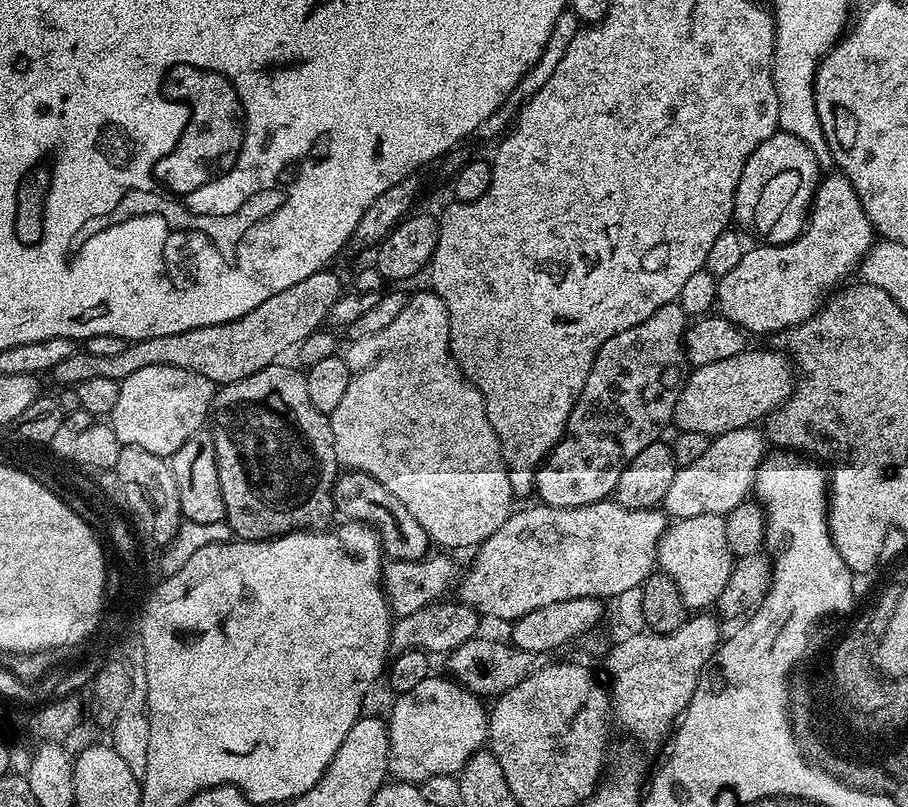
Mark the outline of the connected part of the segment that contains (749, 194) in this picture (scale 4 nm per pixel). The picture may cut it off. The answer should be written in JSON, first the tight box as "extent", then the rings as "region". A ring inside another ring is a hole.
{"extent":[735,130,821,244],"region":[[[778,130],[752,151],[743,167],[735,190],[735,223],[767,243],[788,244],[797,239],[807,224],[821,174],[814,152],[800,138]]]}

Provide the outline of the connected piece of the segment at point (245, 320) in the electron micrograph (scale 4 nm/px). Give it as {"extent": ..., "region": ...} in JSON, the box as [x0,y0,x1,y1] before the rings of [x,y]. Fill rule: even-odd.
{"extent":[50,268,344,387],"region":[[[325,268],[315,272],[289,289],[266,298],[254,310],[230,322],[195,327],[182,334],[131,341],[123,351],[113,356],[96,356],[88,351],[75,351],[66,362],[60,362],[52,368],[50,378],[59,387],[75,387],[87,379],[98,377],[122,381],[146,366],[164,365],[198,373],[216,386],[241,381],[264,369],[266,365],[275,363],[288,348],[297,347],[309,334],[321,329],[321,323],[324,320],[326,322],[331,315],[334,302],[344,293],[339,276],[332,270]]]}

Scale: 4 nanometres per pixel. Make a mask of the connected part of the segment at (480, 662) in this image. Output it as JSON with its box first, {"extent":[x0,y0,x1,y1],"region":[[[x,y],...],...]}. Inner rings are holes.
{"extent":[447,638,550,698],"region":[[[473,638],[458,646],[452,652],[447,653],[447,671],[451,679],[461,684],[463,688],[470,689],[475,696],[481,698],[495,698],[518,686],[522,678],[534,674],[540,668],[545,668],[550,663],[547,652],[527,652],[504,644],[500,640],[480,640]],[[452,671],[452,672],[451,672]],[[489,696],[489,697],[488,697]]]}

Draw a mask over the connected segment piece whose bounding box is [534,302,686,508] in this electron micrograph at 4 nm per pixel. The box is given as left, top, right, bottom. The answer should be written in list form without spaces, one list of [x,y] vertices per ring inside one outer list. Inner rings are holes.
[[[673,302],[662,306],[658,310],[654,310],[654,314],[650,314],[650,318],[638,322],[638,326],[634,326],[630,330],[622,330],[622,334],[610,338],[604,343],[602,350],[598,350],[594,366],[586,378],[586,386],[582,386],[582,394],[576,399],[576,405],[568,419],[568,430],[564,439],[558,441],[552,447],[552,451],[548,453],[544,463],[534,473],[534,492],[537,497],[540,495],[539,503],[541,505],[550,508],[577,508],[578,506],[593,504],[599,500],[609,499],[615,493],[618,486],[618,478],[622,478],[622,470],[626,470],[626,466],[630,466],[630,462],[634,458],[638,458],[638,454],[642,454],[642,450],[646,450],[646,446],[657,443],[663,437],[660,435],[663,434],[664,427],[667,424],[671,425],[673,423],[676,414],[676,403],[681,392],[684,391],[686,379],[686,357],[684,355],[685,327],[686,317],[684,312],[680,308],[679,303]]]

